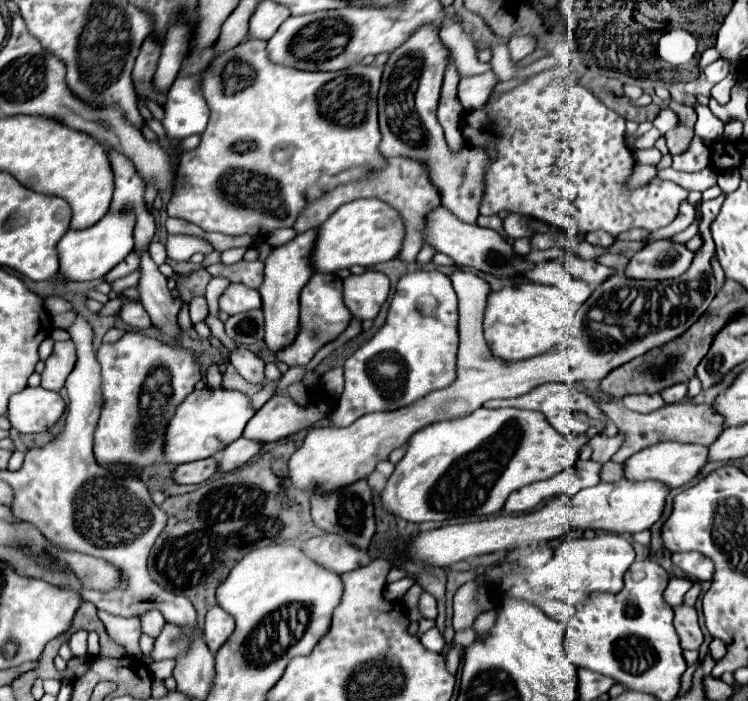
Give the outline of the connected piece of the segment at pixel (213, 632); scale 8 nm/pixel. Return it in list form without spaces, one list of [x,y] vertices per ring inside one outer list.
[[[218,604],[210,608],[204,626],[204,640],[210,652],[218,652],[218,648],[230,638],[232,632],[234,632],[234,618],[228,612],[224,612]]]

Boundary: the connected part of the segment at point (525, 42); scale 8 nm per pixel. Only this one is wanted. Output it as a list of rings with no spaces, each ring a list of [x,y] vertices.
[[[512,36],[508,40],[508,50],[510,50],[510,58],[514,62],[522,60],[524,56],[528,56],[530,52],[534,52],[536,48],[536,40],[532,36]]]

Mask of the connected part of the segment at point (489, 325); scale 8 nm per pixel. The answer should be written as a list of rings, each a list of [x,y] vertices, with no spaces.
[[[520,282],[516,286],[506,286],[500,292],[490,294],[484,314],[484,336],[494,356],[500,356],[500,360],[506,362],[518,362],[548,352],[560,344],[568,336],[572,324],[574,308],[558,288]]]

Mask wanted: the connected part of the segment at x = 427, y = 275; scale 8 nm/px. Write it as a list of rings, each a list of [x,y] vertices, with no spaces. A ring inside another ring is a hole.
[[[414,270],[396,284],[396,294],[384,326],[344,362],[344,392],[330,422],[350,426],[364,414],[396,410],[432,390],[446,388],[456,378],[458,298],[450,276],[438,270]]]

